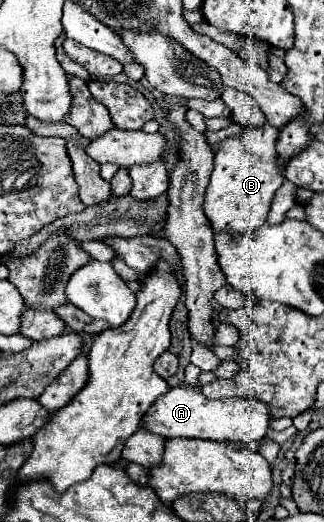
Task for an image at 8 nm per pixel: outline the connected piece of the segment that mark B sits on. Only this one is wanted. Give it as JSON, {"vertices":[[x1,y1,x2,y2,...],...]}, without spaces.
{"vertices":[[265,123,257,129,245,129,239,137,229,137,219,145,219,151,215,153,215,169,203,201,205,217,215,233,225,231,233,237,243,237,247,231,265,223,273,195,285,181,275,163,277,135,279,131]]}

